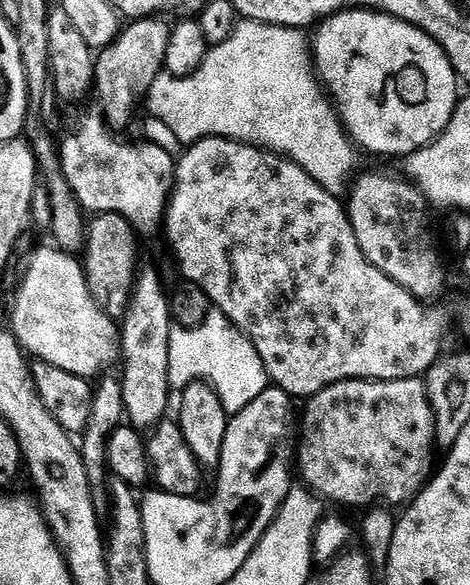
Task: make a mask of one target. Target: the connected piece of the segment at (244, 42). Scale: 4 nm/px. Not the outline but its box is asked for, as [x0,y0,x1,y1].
[147,20,360,195]

